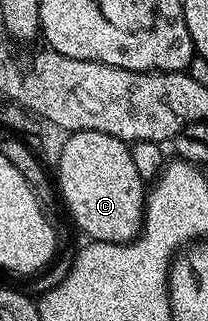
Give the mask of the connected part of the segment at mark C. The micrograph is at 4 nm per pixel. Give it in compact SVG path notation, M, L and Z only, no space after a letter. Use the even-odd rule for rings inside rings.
M71 132L56 167L57 191L62 191L62 200L75 226L87 232L91 241L127 244L142 231L148 188L136 171L127 141L112 138L112 134Z

